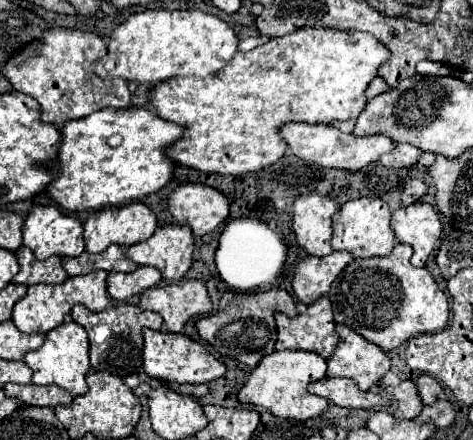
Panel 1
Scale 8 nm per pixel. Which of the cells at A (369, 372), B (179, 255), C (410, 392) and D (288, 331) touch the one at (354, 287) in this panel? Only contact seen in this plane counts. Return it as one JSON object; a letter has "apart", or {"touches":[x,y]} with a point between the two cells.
{"A":{"touches":[362,336]},"B":"apart","C":"apart","D":{"touches":[331,309]}}

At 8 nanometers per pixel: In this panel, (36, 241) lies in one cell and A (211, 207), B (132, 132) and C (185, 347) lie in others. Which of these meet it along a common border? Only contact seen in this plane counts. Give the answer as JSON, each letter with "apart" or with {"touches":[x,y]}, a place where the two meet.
{"A":"apart","B":{"touches":[62,209]},"C":"apart"}

